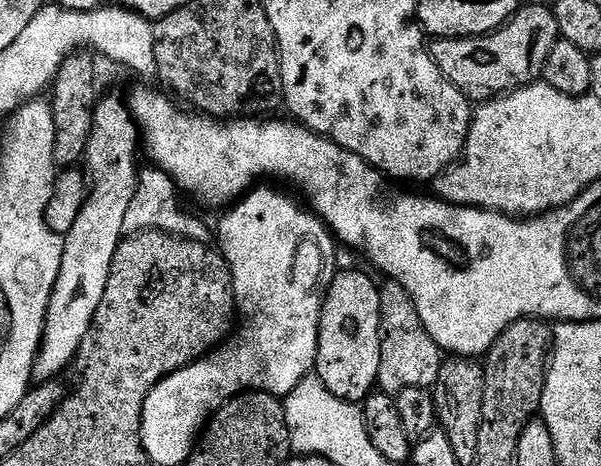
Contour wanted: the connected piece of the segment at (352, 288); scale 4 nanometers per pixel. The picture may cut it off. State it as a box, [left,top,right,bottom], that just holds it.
[315,271,380,404]

